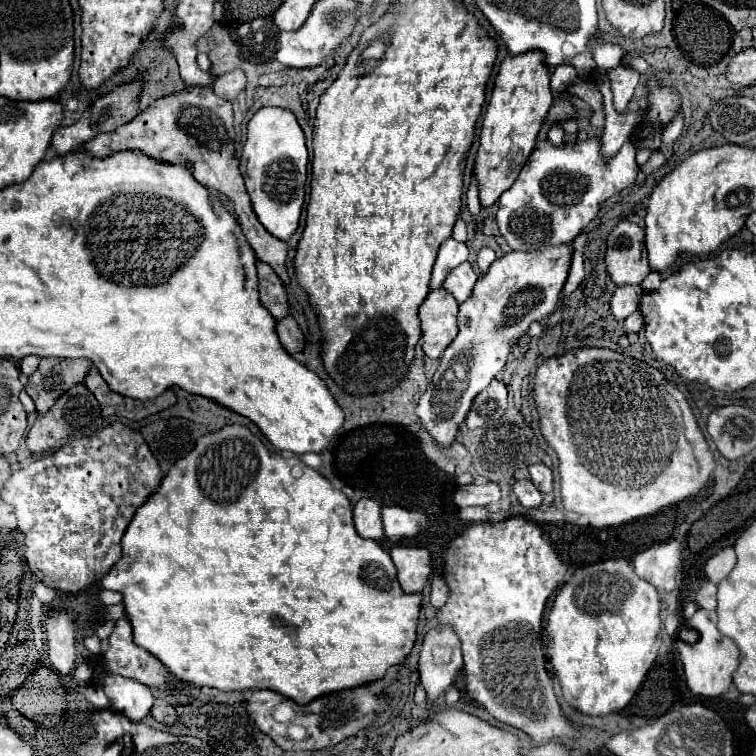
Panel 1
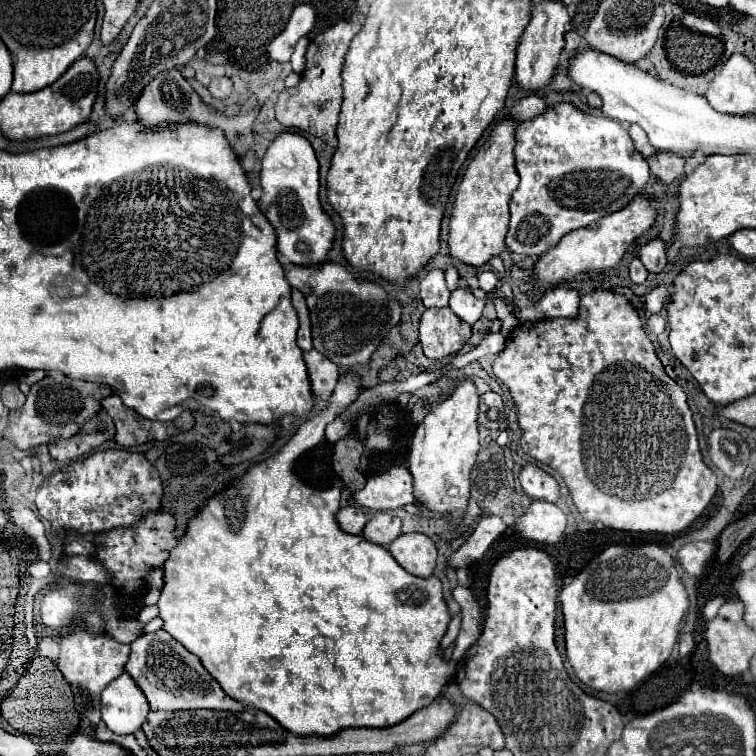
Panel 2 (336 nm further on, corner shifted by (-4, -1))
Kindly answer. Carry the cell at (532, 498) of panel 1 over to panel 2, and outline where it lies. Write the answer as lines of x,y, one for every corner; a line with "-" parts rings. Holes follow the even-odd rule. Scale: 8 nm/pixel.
535,499
529,505
527,513
523,517
519,517
515,529
531,541
559,543
563,537
565,525
567,525
567,519
555,503

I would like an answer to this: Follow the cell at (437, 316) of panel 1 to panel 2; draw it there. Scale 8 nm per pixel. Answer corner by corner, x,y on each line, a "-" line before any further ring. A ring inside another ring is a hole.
449,307
425,309
419,321
419,341
429,359
457,353
471,337
471,325
461,321

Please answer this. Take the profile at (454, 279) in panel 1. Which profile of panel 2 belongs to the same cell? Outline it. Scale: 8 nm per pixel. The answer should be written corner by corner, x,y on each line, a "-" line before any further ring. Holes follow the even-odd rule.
461,277
459,279
459,287
455,291
451,291
451,299
449,299
449,307
453,309
453,313
463,319
465,323
473,325
479,317
481,311
485,307
485,301
479,301
473,293
471,287
467,285
467,281

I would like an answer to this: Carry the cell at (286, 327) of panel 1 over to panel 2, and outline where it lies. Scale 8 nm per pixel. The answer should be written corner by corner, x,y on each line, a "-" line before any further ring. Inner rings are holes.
317,349
303,353
303,359
307,363
313,393
321,399
327,399
339,381
337,365
333,365
329,359
325,359
325,355
321,355

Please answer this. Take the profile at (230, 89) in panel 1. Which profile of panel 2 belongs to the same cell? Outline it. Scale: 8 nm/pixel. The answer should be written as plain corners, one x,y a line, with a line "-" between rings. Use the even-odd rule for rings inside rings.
217,77
209,83
209,91
213,97
217,99
227,99
231,93
233,93
233,81
229,77

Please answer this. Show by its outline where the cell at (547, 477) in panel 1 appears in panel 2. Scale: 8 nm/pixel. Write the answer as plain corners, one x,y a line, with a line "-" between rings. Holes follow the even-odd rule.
533,463
521,469
519,483
531,499
547,499
551,503
559,499
559,483
547,471

